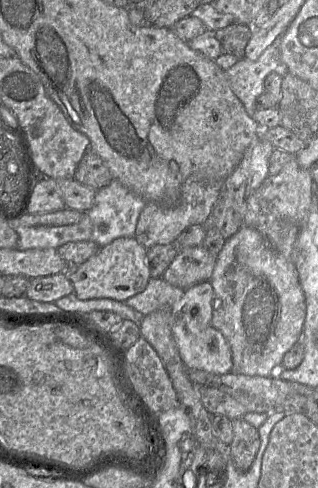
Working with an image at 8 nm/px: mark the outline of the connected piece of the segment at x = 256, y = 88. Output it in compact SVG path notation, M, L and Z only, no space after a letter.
M277 37L256 61L242 58L230 68L223 70L233 93L250 117L256 112L256 98L265 92L266 76L271 72L281 77L288 73L287 66L280 59L280 41L281 37Z

